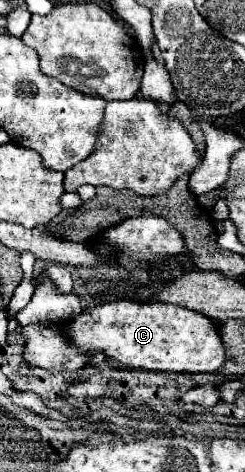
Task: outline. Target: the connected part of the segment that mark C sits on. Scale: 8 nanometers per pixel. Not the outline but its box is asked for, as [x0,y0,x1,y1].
[66,298,226,372]

